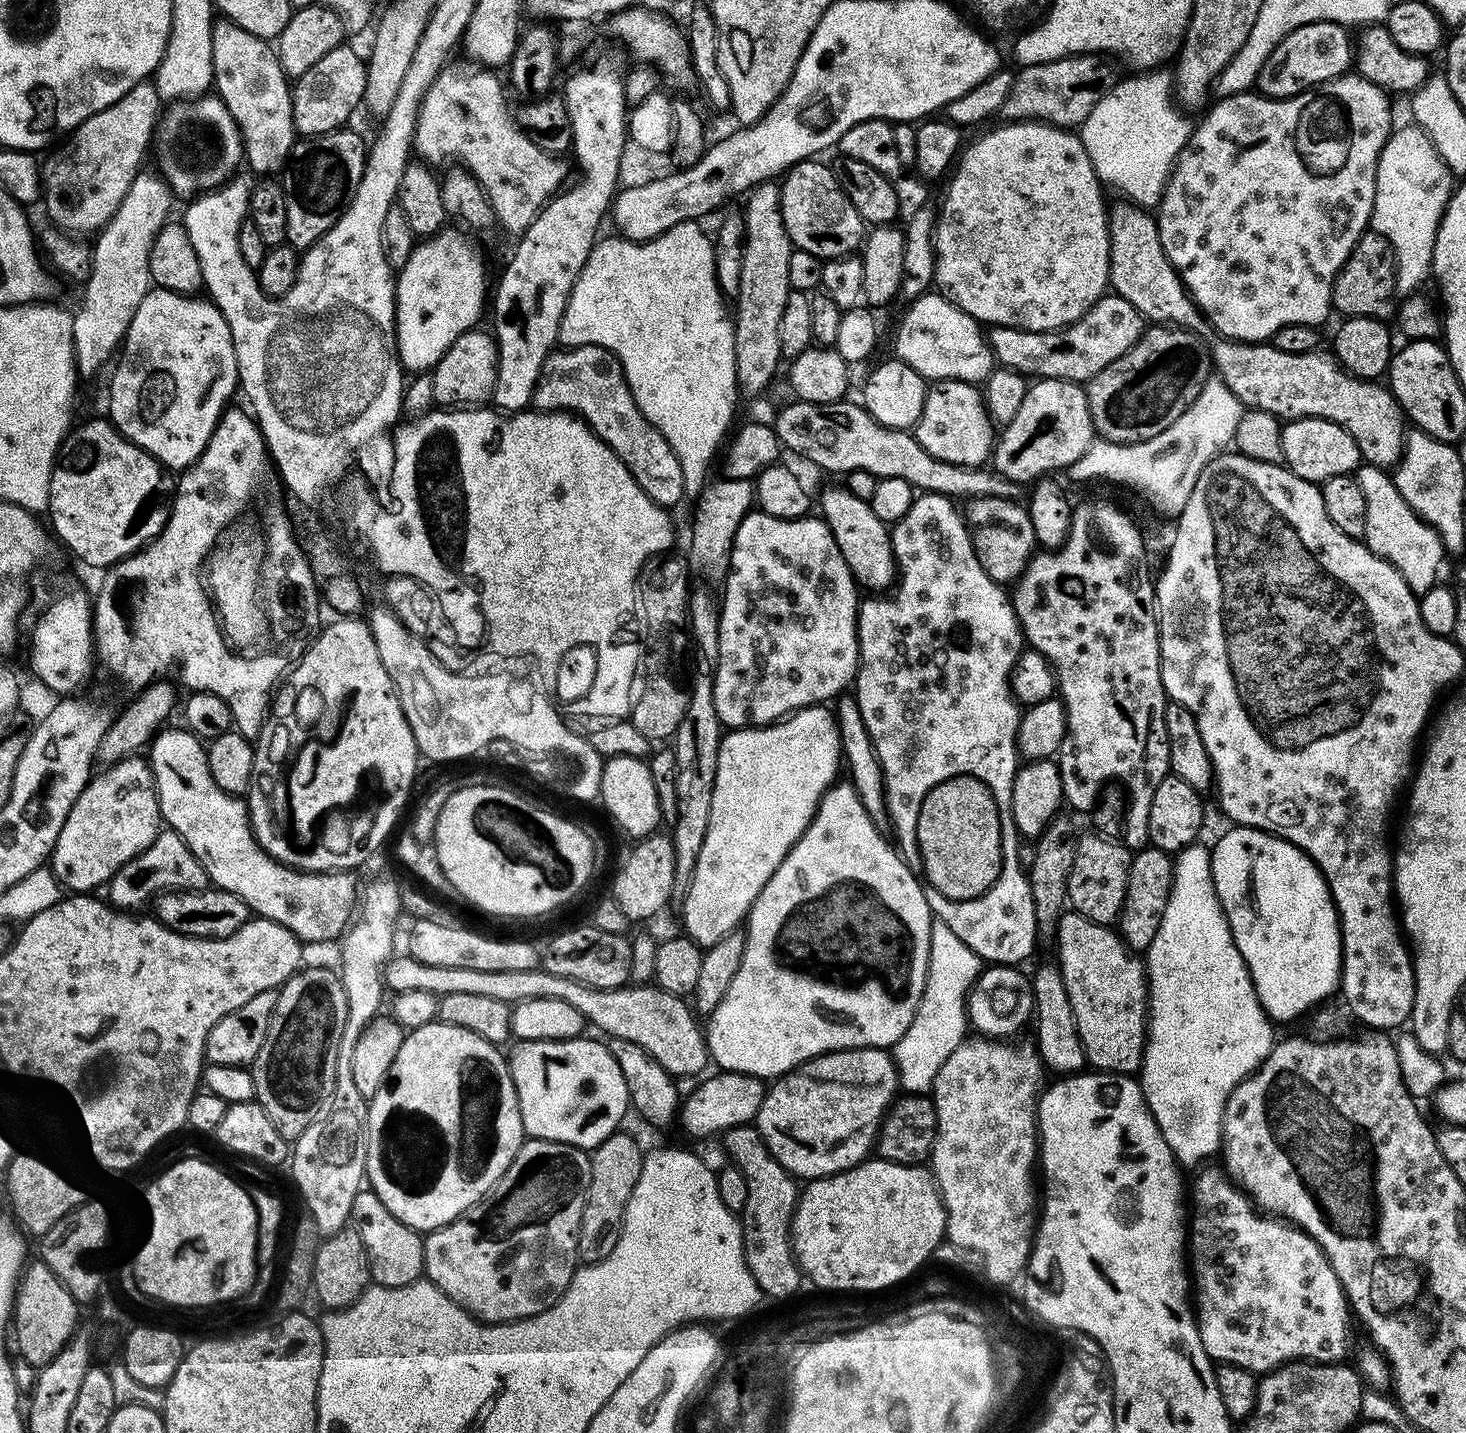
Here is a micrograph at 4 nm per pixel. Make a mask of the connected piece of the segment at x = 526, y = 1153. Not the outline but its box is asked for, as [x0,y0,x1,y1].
[424,1139,590,1324]

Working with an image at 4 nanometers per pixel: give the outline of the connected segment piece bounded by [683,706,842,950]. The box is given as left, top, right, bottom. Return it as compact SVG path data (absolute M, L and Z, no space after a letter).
M813 706L802 708L799 712L792 713L791 716L777 720L775 724L766 724L755 728L738 728L729 731L721 739L718 750L718 770L716 771L716 781L714 782L714 802L710 802L710 826L704 835L702 846L696 855L692 878L687 881L684 892L684 928L683 931L700 945L701 949L707 950L714 947L726 934L737 931L745 923L748 911L752 909L752 903L758 898L758 894L764 888L766 882L774 874L777 866L784 861L784 855L792 848L792 844L806 825L812 821L812 815L816 812L816 806L820 802L820 797L837 783L836 771L842 768L842 749L840 746L840 735L836 725L836 717L831 711L827 712L827 707Z

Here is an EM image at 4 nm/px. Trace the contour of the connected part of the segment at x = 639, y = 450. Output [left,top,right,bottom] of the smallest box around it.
[532,344,685,506]

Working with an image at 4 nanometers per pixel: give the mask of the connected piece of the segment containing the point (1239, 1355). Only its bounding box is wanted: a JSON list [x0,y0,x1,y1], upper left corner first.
[1186,1167,1350,1374]

